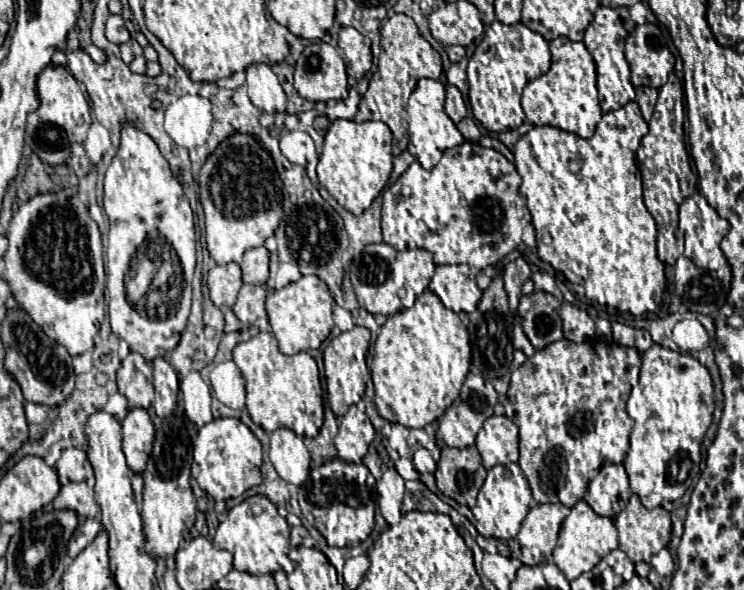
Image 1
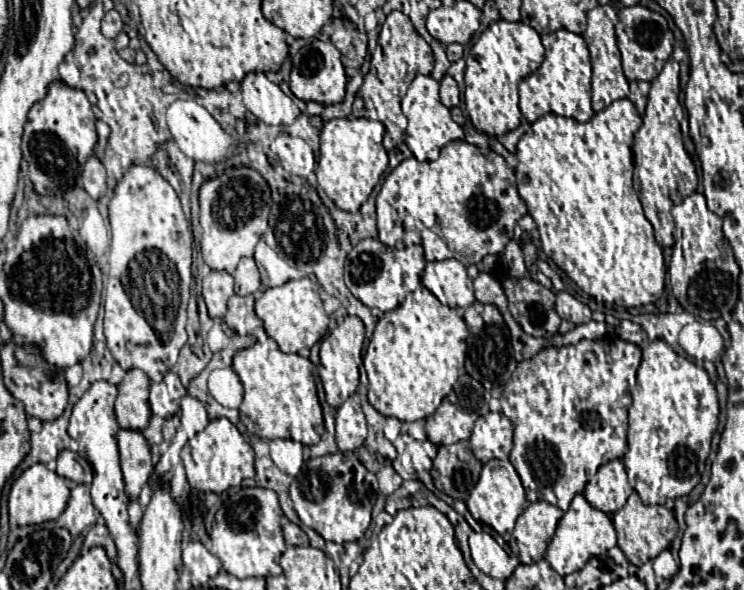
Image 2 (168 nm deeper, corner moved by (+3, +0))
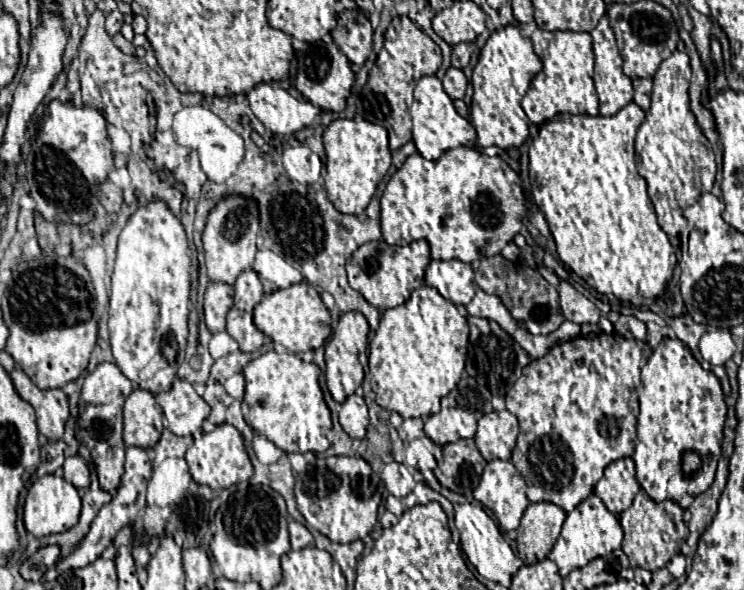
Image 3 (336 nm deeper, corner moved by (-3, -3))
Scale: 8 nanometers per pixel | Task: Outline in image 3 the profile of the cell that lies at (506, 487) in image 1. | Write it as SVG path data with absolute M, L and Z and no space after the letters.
M494 459L494 461L490 461L484 467L480 485L474 489L474 499L480 501L480 503L484 503L484 507L488 507L496 515L498 525L500 525L502 531L516 529L520 525L524 509L530 503L528 497L526 497L526 483L524 483L524 479L516 471L514 463L512 461L504 461L504 459Z

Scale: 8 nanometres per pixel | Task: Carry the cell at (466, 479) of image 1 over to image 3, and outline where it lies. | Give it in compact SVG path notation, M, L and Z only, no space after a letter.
M460 439L442 447L442 461L433 472L442 486L472 499L472 491L478 487L484 467L486 461L474 439Z

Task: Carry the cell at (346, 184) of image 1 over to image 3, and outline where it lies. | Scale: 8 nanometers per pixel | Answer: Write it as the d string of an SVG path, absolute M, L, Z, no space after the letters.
M357 114L353 119L336 119L324 131L326 149L326 191L328 199L340 213L360 215L368 207L378 183L390 167L388 133L384 127L374 125Z

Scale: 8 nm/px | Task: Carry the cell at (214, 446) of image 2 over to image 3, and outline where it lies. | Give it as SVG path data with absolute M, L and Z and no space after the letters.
M218 425L212 433L198 433L194 435L192 447L186 451L186 463L190 467L190 475L196 483L208 485L214 491L220 491L224 487L236 485L240 481L246 481L252 477L254 469L248 459L248 453L244 449L242 435L232 425Z

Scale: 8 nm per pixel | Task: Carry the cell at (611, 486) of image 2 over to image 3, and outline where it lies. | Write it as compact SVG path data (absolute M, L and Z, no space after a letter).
M630 457L612 461L604 469L604 477L598 481L594 493L602 499L610 513L618 515L632 505L634 495L640 491L640 485L634 475L634 461Z

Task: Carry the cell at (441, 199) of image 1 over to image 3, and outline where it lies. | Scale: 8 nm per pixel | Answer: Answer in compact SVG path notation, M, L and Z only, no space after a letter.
M464 145L446 151L436 161L428 161L420 153L410 155L388 181L380 203L380 225L385 243L406 245L416 239L426 239L432 249L432 259L460 259L466 263L500 253L500 249L510 243L520 231L526 209L520 175L502 157L488 157L478 149L470 149Z

